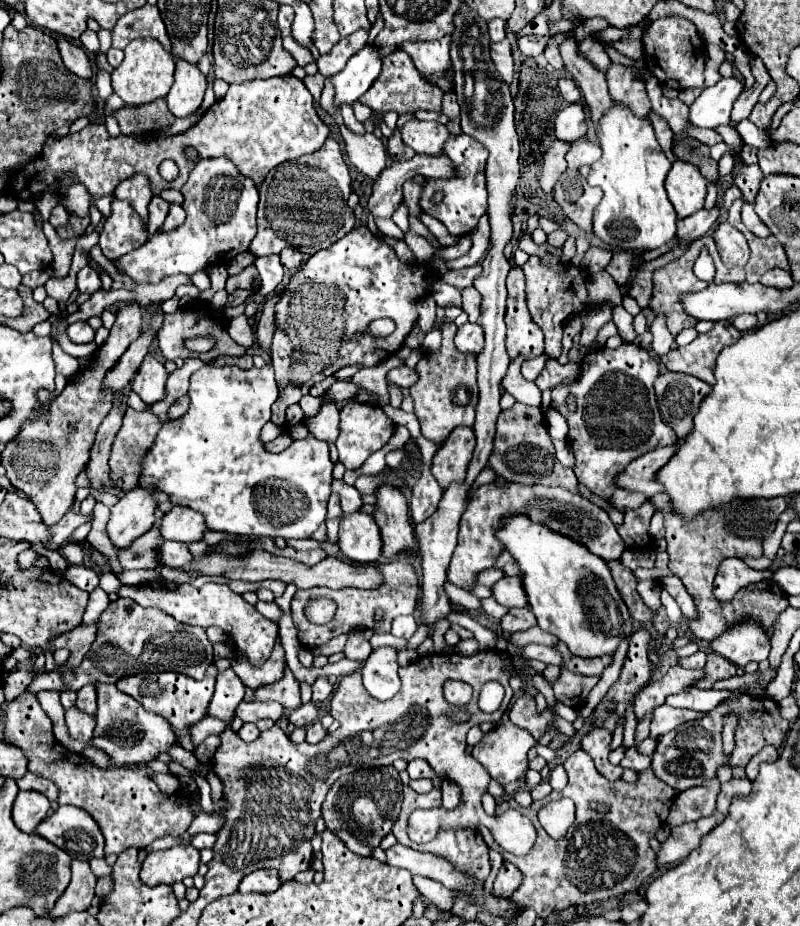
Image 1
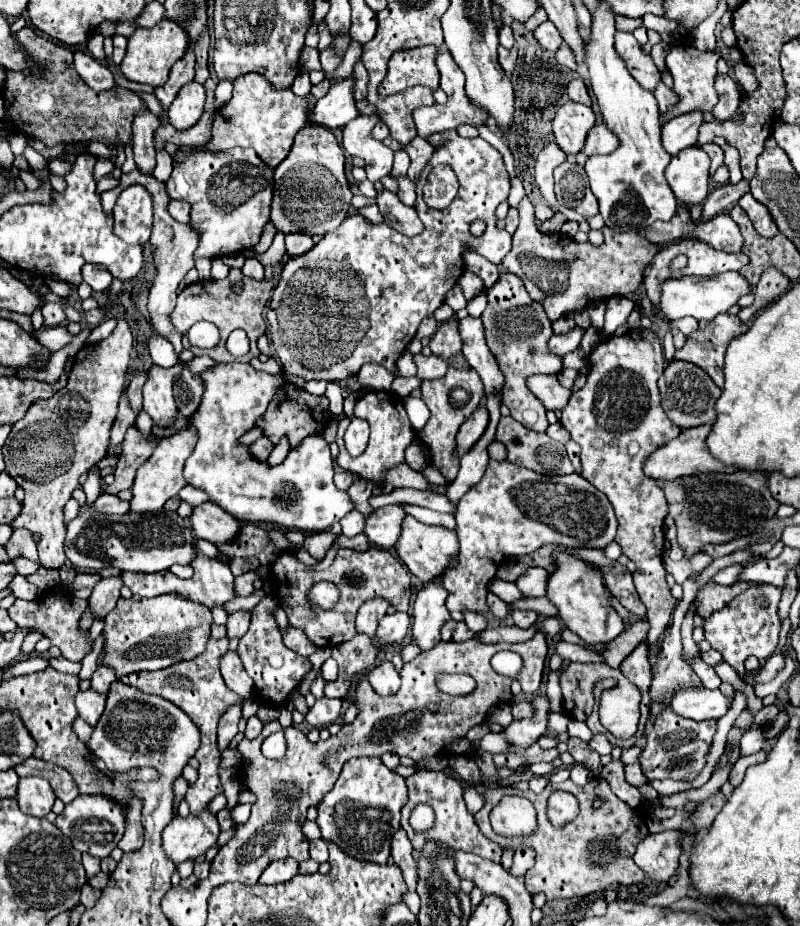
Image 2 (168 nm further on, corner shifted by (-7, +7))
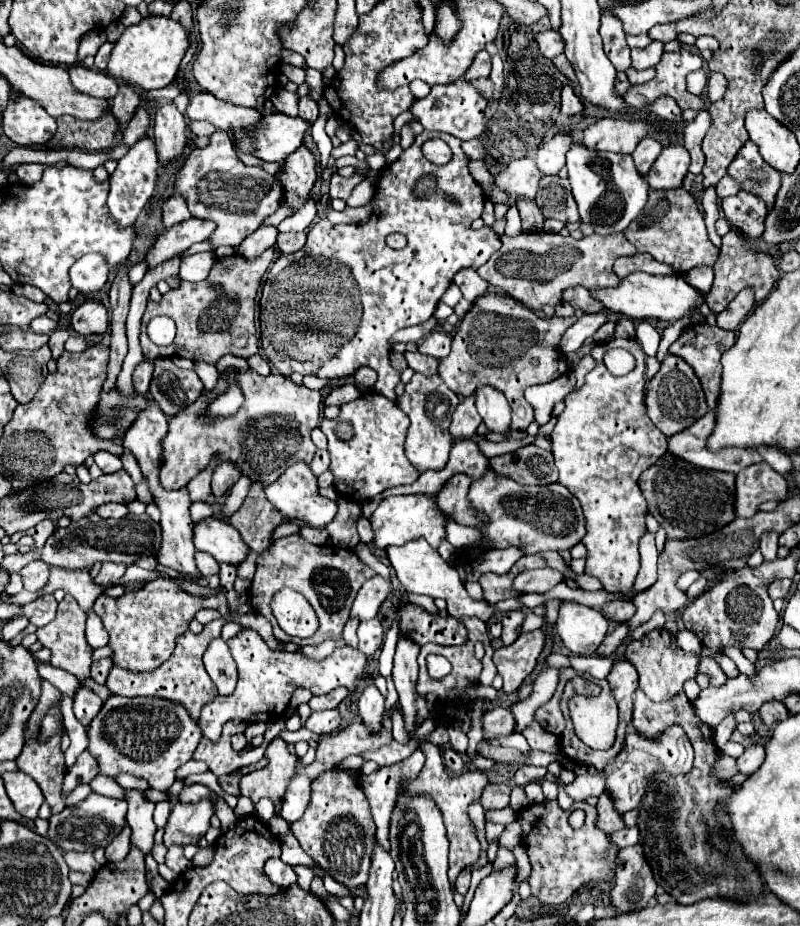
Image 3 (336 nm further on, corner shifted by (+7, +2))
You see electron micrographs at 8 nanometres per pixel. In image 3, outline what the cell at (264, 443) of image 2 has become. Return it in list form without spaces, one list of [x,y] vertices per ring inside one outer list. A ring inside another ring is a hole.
[[[220,464],[214,474],[212,474],[212,494],[218,498],[218,496],[224,496],[234,484],[236,480],[240,478],[238,474],[238,468],[236,466],[230,466],[230,464]]]

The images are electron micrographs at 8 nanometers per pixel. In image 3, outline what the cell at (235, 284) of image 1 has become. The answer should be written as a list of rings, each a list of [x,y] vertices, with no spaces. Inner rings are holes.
[[[264,250],[262,256],[248,260],[240,254],[216,258],[208,278],[204,282],[182,282],[180,288],[162,294],[160,302],[148,300],[146,312],[142,316],[142,330],[140,330],[140,346],[142,354],[148,360],[156,360],[162,356],[174,358],[188,358],[192,362],[208,362],[216,364],[220,356],[234,354],[240,358],[248,358],[258,352],[258,338],[254,326],[254,300],[260,288],[264,272],[272,264],[274,250]],[[220,286],[222,290],[216,290]],[[154,316],[170,316],[176,322],[176,338],[170,346],[156,346],[150,342],[146,334],[146,324]]]

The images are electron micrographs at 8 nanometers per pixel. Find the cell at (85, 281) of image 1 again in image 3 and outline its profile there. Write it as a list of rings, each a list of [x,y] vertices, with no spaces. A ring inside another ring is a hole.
[[[86,254],[70,268],[70,282],[80,292],[98,292],[108,280],[108,262],[102,254]]]

